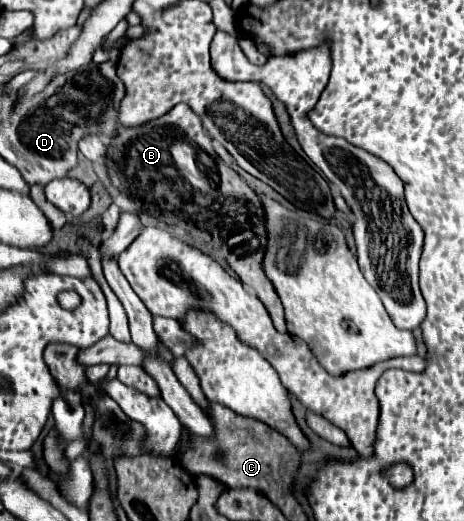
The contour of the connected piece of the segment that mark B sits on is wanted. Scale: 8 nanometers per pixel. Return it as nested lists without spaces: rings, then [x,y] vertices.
[[[177,104],[169,114],[137,128],[121,128],[121,132],[115,138],[111,138],[109,154],[107,154],[107,158],[113,162],[109,166],[111,180],[117,188],[127,188],[127,194],[137,202],[139,210],[151,212],[153,218],[163,220],[167,226],[179,226],[187,232],[195,230],[197,238],[201,238],[207,244],[219,246],[223,258],[239,274],[241,282],[251,286],[257,292],[257,296],[269,310],[275,328],[279,332],[287,332],[281,298],[277,298],[277,292],[273,290],[269,278],[265,278],[265,270],[263,270],[263,254],[267,246],[267,224],[265,224],[265,210],[263,210],[261,196],[235,170],[227,166],[225,170],[221,170],[221,162],[211,142],[213,138],[205,134],[205,128],[201,126],[201,118],[197,118],[197,114],[193,114],[193,110],[189,110],[187,104]]]

